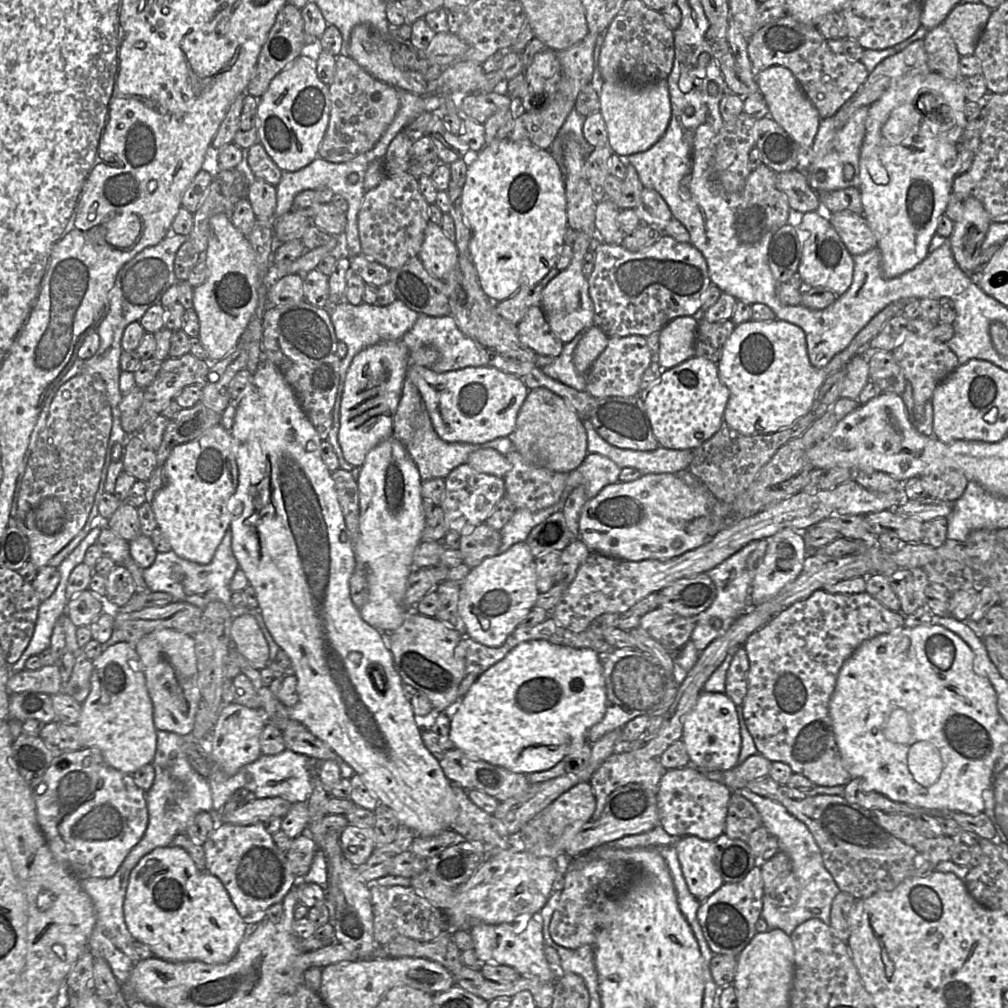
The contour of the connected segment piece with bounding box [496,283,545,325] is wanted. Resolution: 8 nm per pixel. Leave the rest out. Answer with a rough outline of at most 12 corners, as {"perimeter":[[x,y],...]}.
{"perimeter":[[540,283],[521,287],[496,302],[496,311],[517,325],[530,307],[541,305]]}

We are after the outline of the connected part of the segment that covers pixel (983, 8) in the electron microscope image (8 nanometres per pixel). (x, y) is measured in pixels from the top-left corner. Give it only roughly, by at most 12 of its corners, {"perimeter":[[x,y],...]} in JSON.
{"perimeter":[[957,4],[944,26],[961,56],[974,51],[992,10]]}

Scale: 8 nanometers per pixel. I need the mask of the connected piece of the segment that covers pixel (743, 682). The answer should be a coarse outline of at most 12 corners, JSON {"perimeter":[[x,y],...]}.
{"perimeter":[[737,648],[725,680],[725,694],[741,706],[747,693],[749,659]]}

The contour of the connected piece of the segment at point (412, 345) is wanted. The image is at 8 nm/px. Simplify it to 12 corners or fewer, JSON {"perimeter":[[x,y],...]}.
{"perimeter":[[419,314],[402,337],[410,351],[427,345],[437,373],[489,366],[485,348],[451,315]]}

